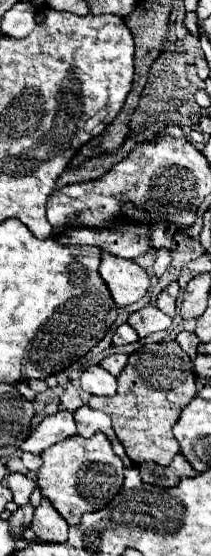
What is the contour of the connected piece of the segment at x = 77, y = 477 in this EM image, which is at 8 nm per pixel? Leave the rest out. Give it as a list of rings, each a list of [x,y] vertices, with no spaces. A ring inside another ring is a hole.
[[[96,432],[92,438],[82,438],[80,434],[70,436],[44,450],[40,456],[42,468],[38,470],[38,486],[42,488],[42,496],[54,504],[68,524],[78,524],[86,512],[102,510],[122,488],[122,460],[114,454],[110,440],[102,432]]]

